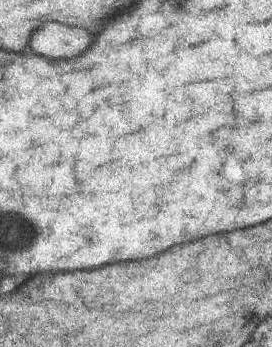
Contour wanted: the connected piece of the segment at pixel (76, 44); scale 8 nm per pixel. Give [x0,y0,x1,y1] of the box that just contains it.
[31,22,93,60]

